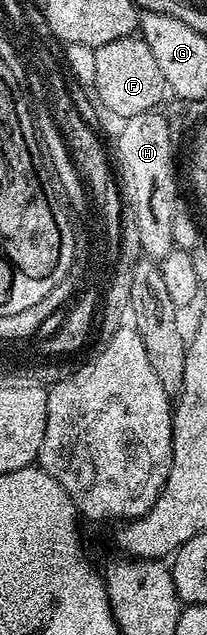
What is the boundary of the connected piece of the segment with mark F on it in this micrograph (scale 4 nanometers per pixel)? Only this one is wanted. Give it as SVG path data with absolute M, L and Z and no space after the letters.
M136 35L124 36L95 48L95 80L91 88L108 110L124 118L154 111L157 103L167 96L165 80L154 55L147 42Z

